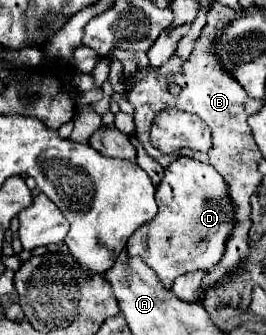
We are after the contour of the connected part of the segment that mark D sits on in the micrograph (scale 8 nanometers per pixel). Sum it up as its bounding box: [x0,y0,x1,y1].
[127,156,235,290]

